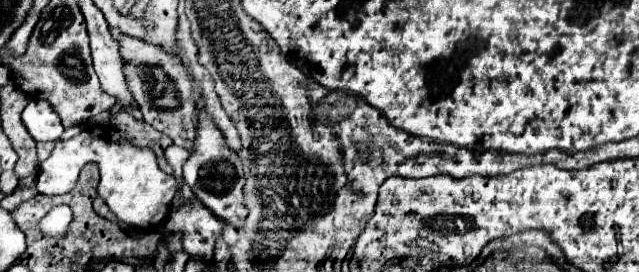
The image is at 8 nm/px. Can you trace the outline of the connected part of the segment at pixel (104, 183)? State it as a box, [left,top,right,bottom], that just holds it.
[36,125,176,229]

